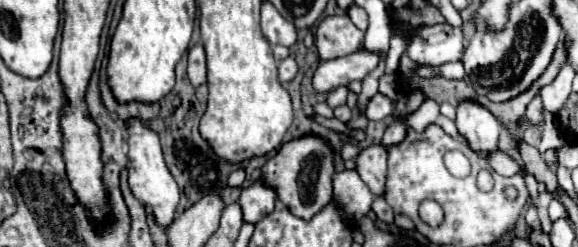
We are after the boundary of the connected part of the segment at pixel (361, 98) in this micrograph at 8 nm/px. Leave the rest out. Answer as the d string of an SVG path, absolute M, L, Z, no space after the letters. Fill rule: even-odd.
M380 63L380 67L376 67L376 71L372 71L372 75L366 75L362 79L362 93L358 95L358 105L364 111L366 101L378 93L378 79L384 75L384 63Z

